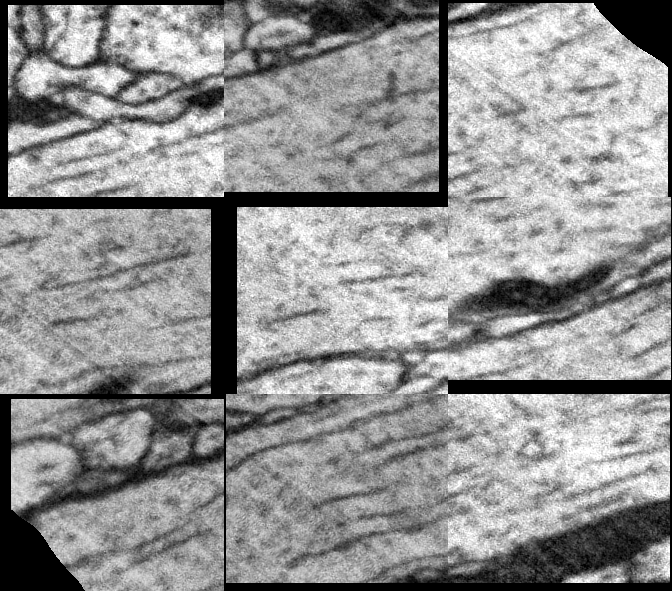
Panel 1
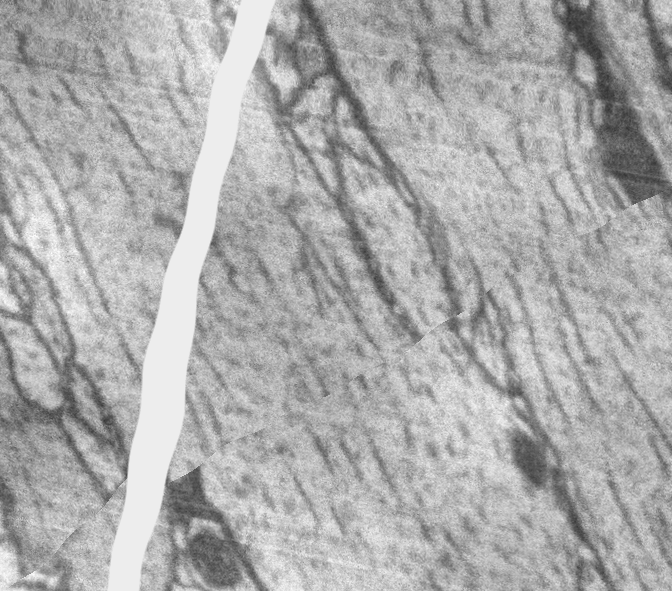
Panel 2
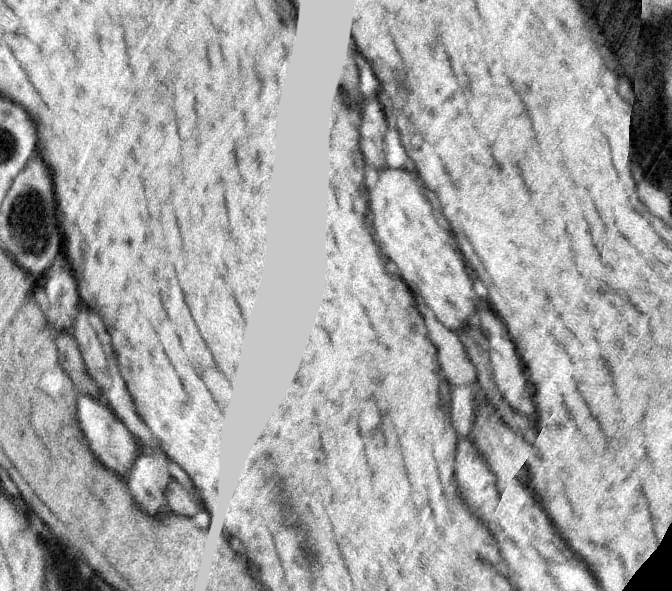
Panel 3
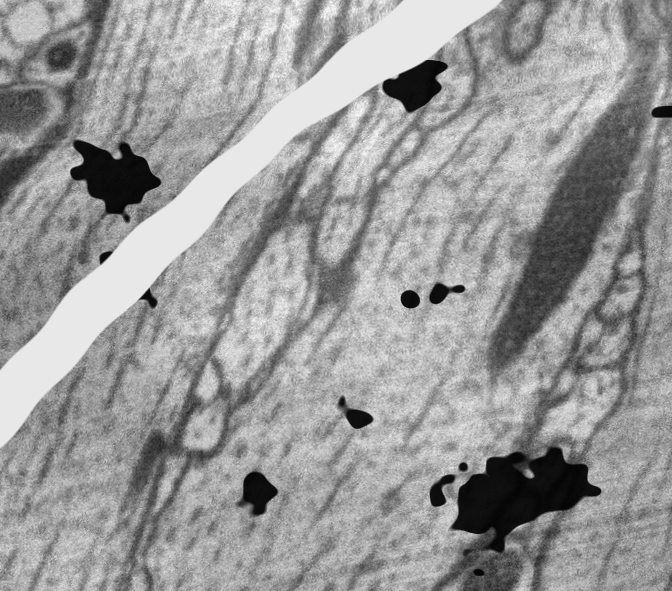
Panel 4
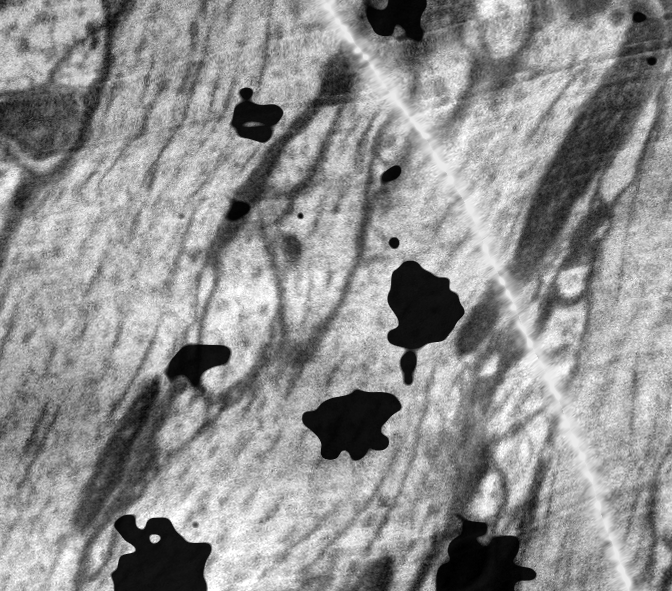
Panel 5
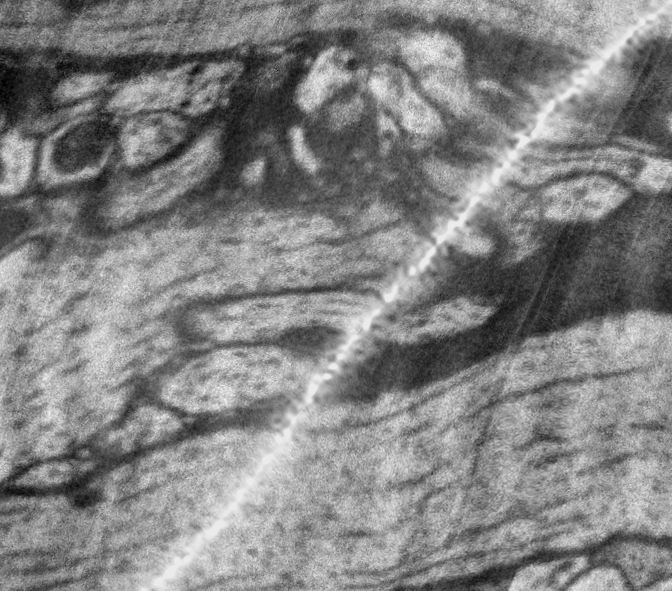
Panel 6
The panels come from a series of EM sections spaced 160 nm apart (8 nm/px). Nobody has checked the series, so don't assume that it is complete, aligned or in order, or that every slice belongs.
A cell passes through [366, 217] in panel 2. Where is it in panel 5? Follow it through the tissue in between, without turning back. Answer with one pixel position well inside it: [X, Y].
[239, 319]

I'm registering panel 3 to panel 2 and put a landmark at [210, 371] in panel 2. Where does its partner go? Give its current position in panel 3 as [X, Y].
[179, 341]

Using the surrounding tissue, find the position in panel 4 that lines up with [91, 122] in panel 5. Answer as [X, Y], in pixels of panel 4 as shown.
[82, 117]

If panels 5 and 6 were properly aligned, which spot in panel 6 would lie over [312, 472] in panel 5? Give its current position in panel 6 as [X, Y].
[132, 291]

